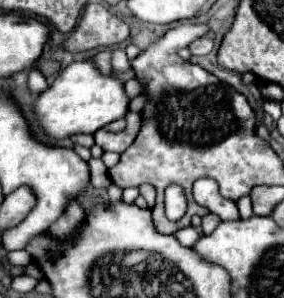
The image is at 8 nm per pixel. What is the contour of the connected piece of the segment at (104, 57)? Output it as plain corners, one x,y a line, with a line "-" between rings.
110,48
98,52
94,58
90,58
90,62
98,66
100,74
112,74
112,68
110,68

